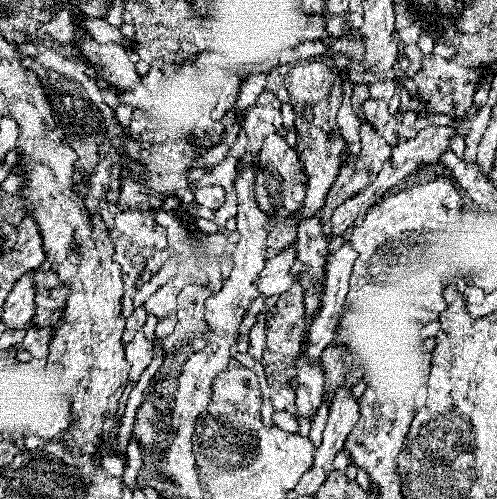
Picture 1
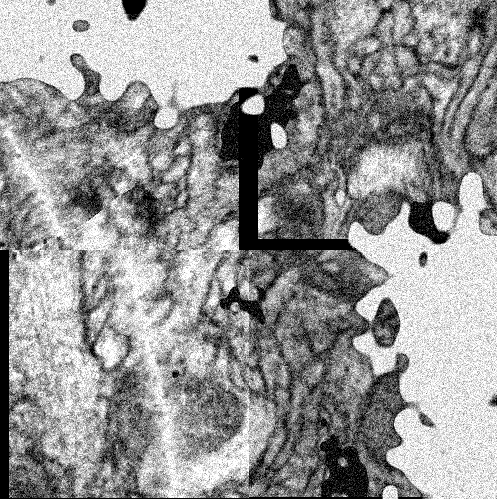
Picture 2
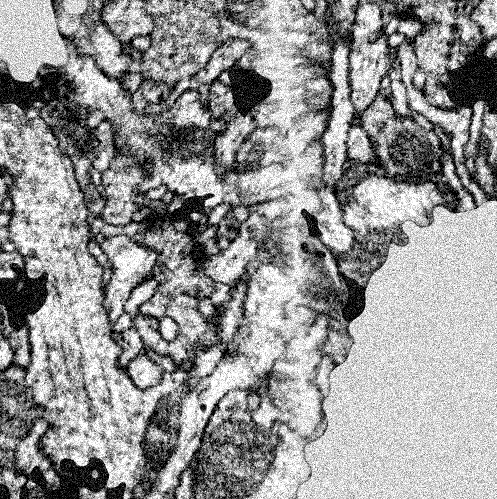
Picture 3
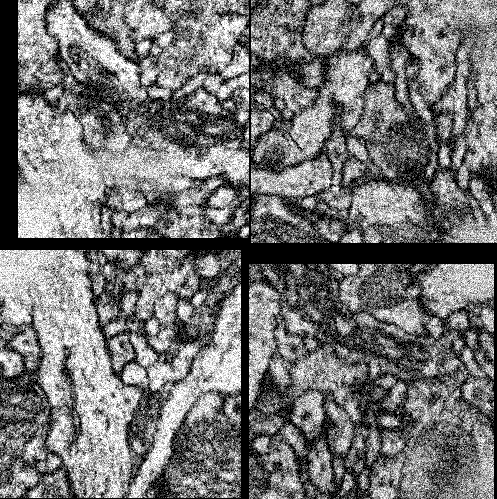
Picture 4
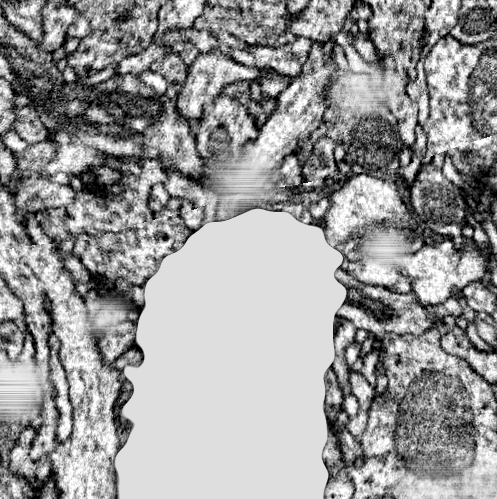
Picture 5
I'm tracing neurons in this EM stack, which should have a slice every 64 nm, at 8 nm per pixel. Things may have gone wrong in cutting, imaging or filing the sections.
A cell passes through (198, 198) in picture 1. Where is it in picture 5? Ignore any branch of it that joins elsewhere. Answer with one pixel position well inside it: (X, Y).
(158, 198)

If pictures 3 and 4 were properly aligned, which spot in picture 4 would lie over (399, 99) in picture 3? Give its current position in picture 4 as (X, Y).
(394, 92)

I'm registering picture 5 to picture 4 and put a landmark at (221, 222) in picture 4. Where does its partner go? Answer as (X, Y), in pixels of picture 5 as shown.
(191, 219)

